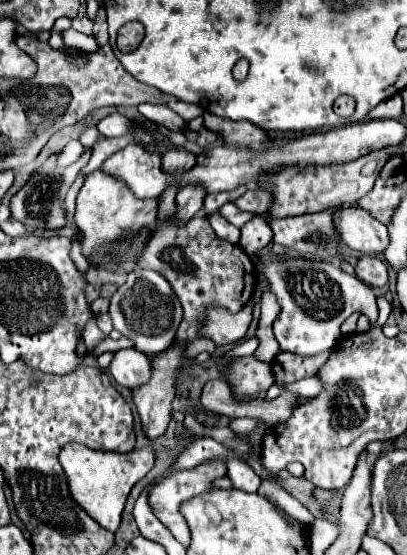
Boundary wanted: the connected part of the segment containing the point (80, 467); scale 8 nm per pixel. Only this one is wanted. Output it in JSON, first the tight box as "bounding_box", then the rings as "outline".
{"bounding_box":[60,443,156,531],"outline":[[[68,443],[60,451],[60,463],[70,481],[70,493],[76,503],[88,511],[104,529],[116,531],[120,525],[120,515],[126,503],[130,489],[154,467],[156,453],[152,445],[134,449],[126,455],[112,453],[112,451],[94,451],[80,443]]]}

